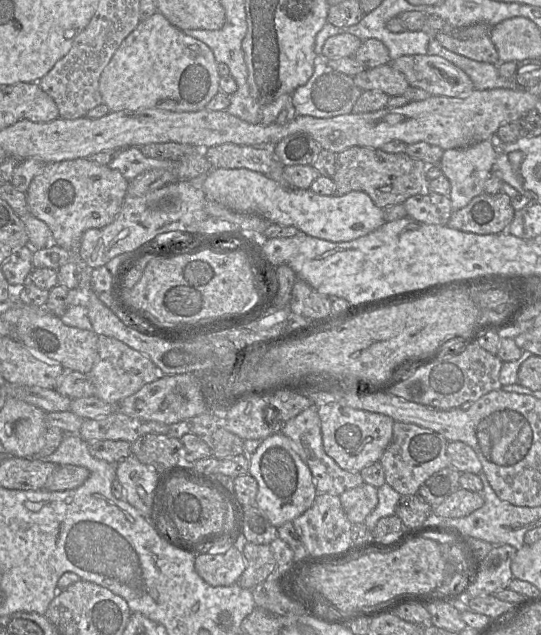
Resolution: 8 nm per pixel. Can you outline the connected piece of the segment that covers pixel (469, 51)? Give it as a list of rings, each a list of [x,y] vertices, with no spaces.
[[[437,33],[435,39],[445,49],[477,62],[498,65],[499,57],[490,36],[460,40],[449,34]]]

